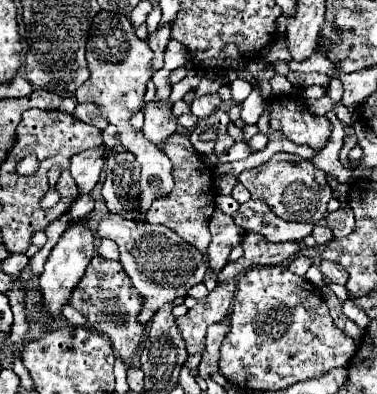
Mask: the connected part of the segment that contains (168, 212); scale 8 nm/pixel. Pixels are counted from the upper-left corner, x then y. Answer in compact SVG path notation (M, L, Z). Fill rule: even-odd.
M172 134L162 144L164 154L172 160L172 176L174 176L174 188L168 196L156 198L146 212L146 220L150 224L162 224L170 230L174 230L182 240L196 246L202 254L206 254L206 246L210 244L210 232L208 232L208 220L214 212L214 166L204 158L198 156L198 152L192 148L186 134Z

